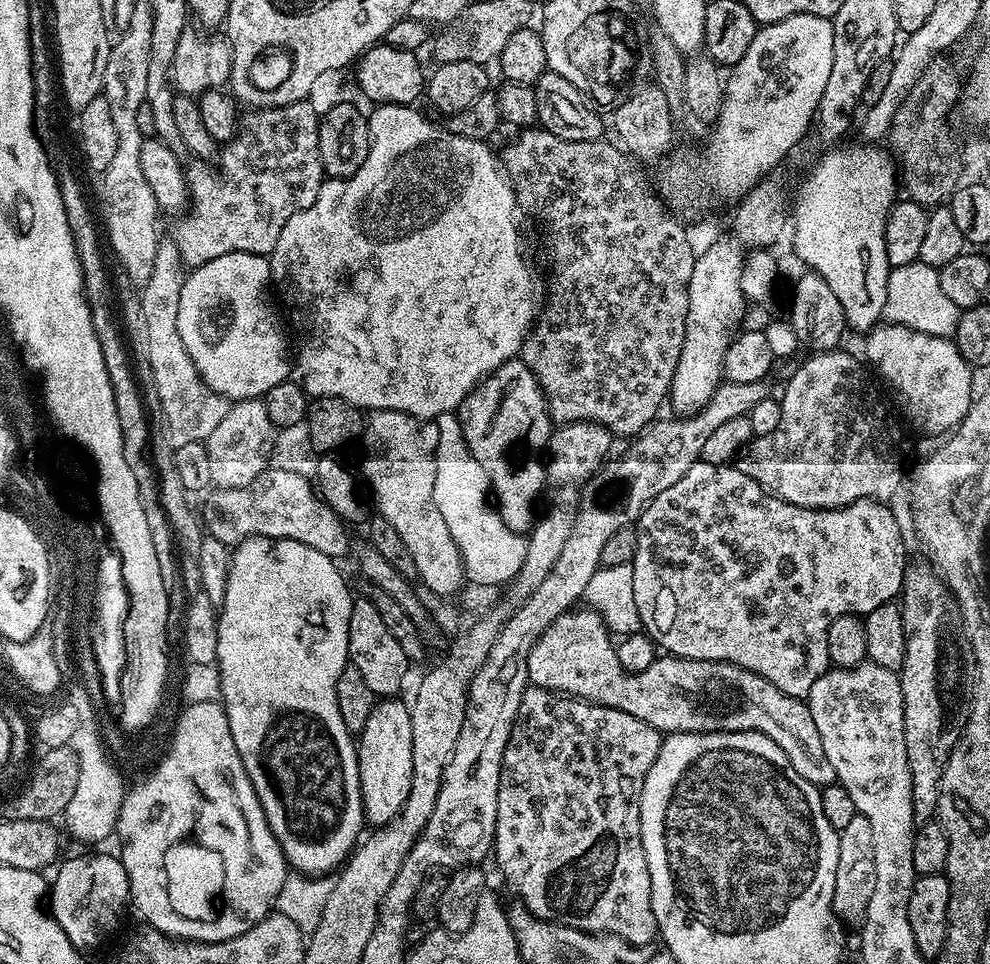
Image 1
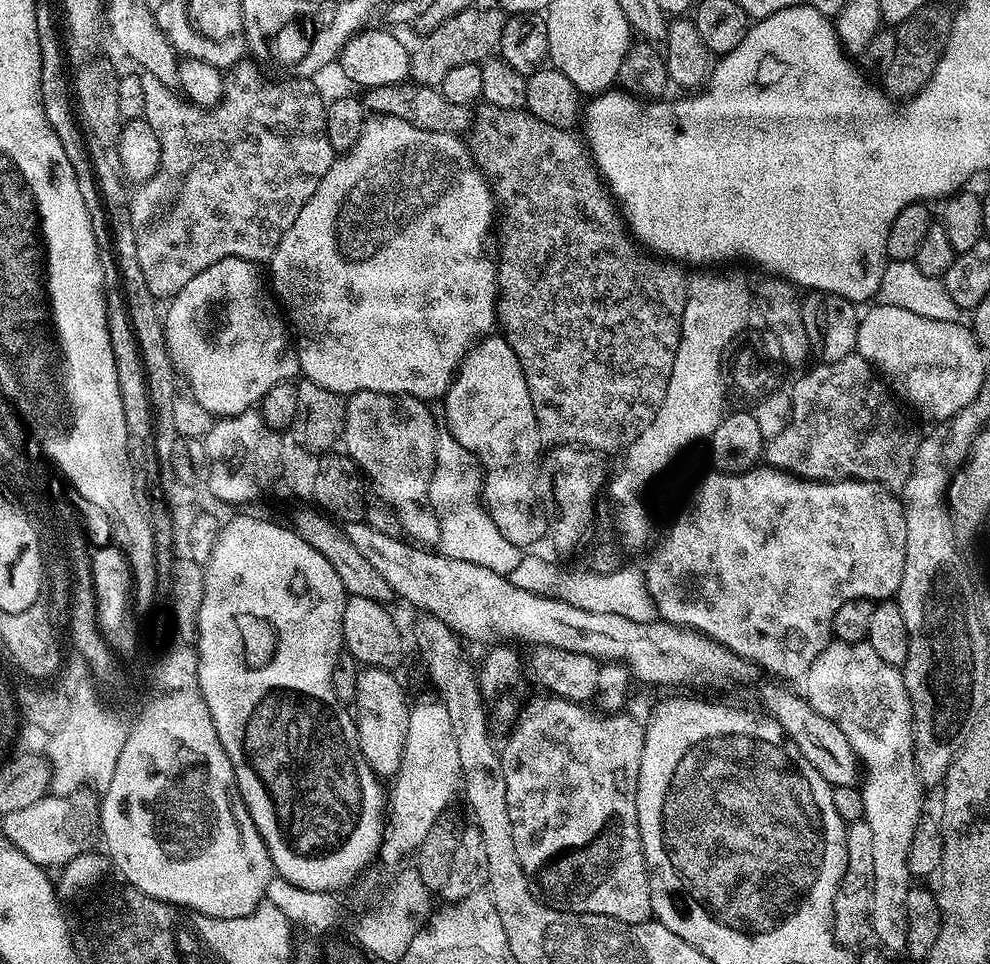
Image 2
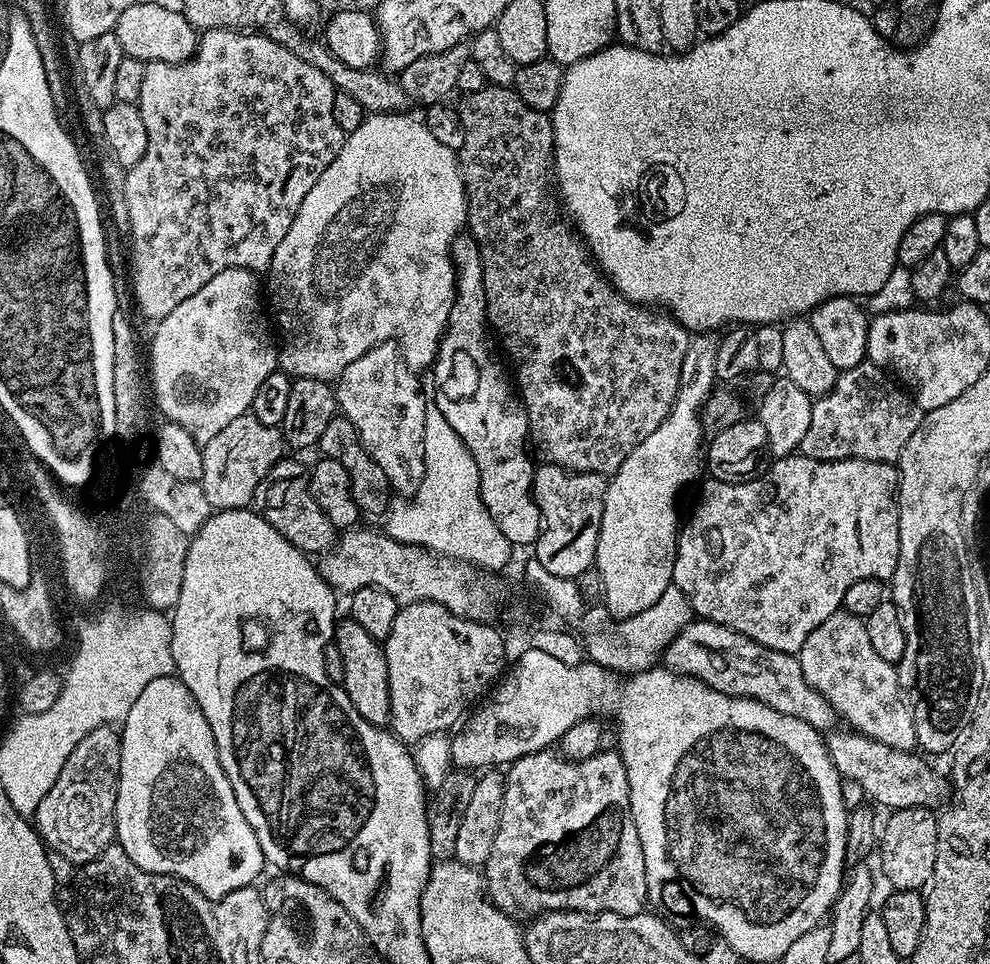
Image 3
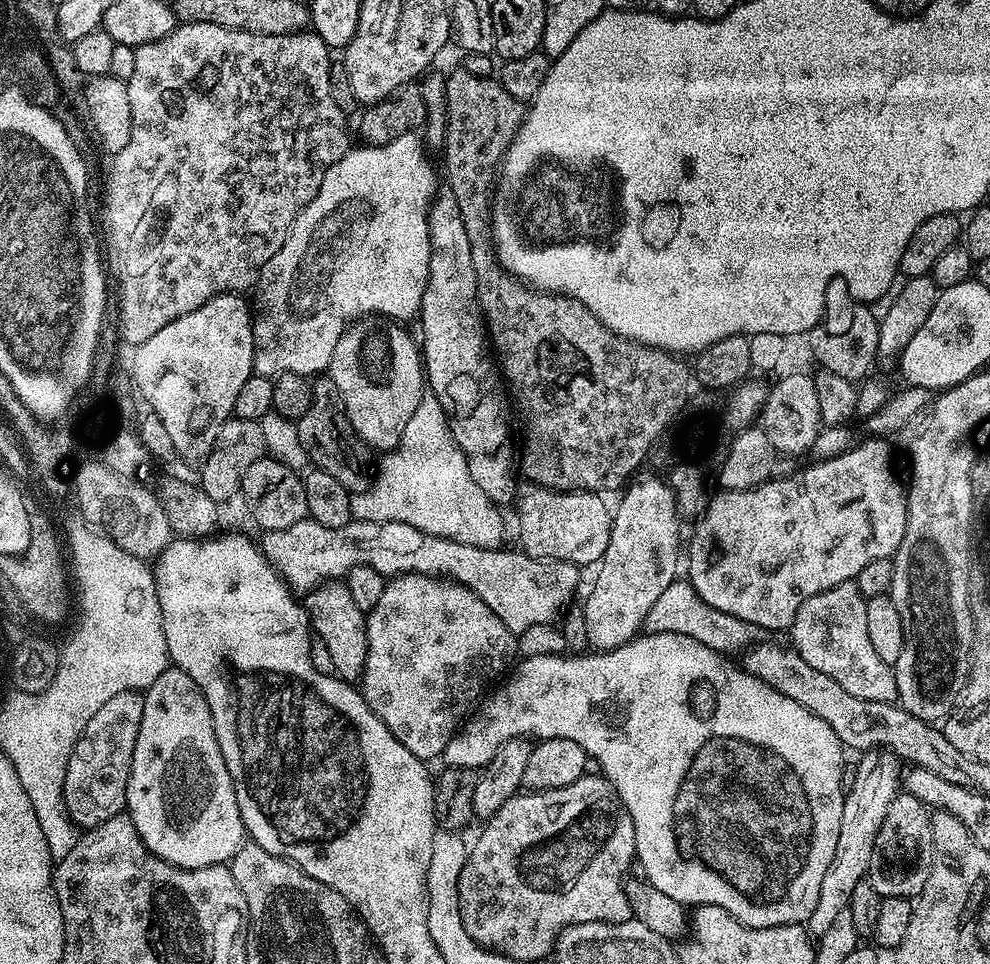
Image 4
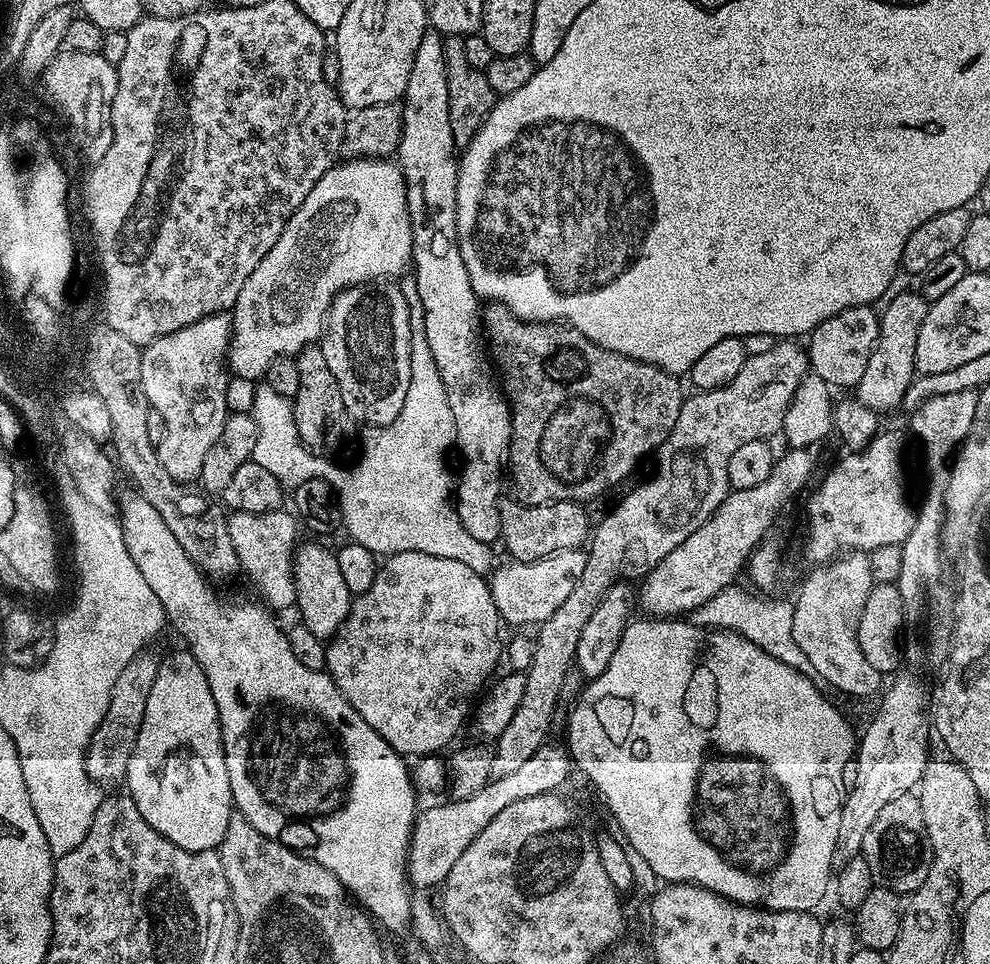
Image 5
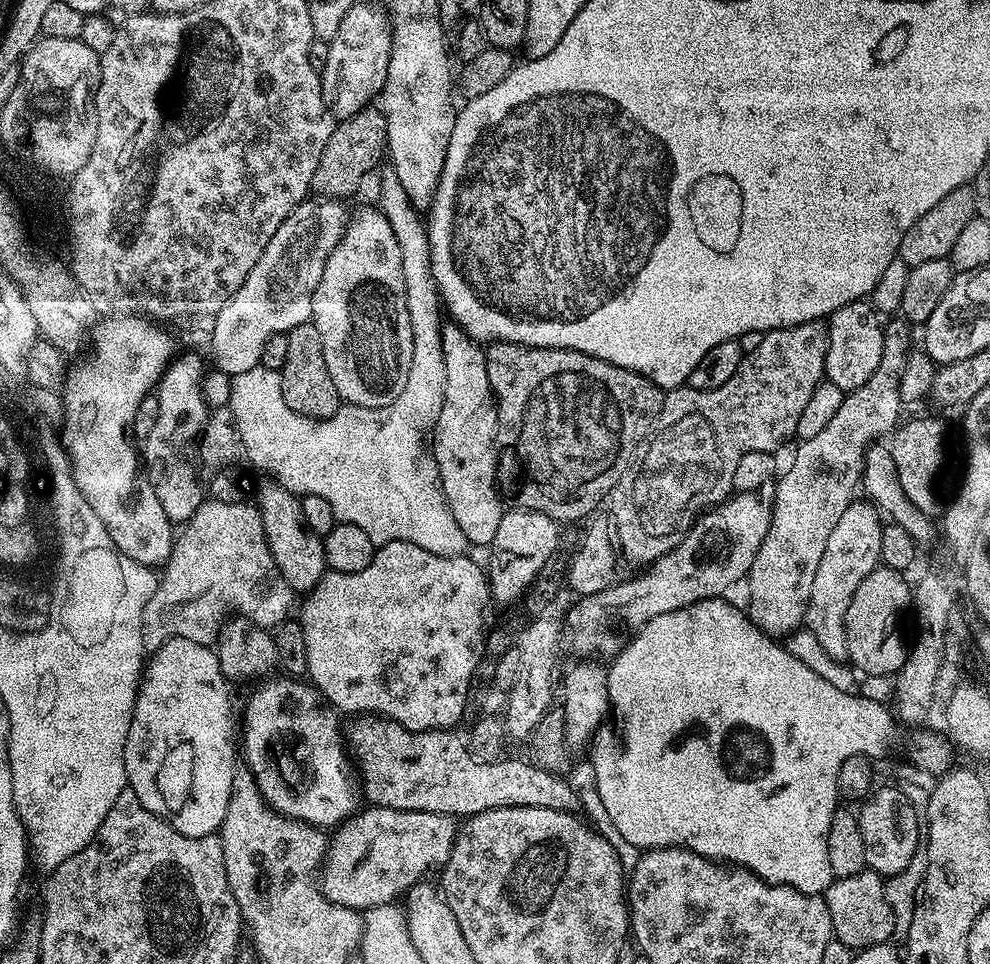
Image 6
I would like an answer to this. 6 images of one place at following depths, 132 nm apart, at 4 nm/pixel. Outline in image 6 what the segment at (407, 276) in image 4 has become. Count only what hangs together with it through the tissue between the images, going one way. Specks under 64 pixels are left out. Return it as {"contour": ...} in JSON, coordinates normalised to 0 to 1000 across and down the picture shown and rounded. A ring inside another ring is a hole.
{"contour":[[[339,205],[309,206],[281,234],[277,247],[265,259],[265,268],[261,268],[257,280],[248,284],[248,293],[224,317],[212,341],[214,369],[221,385],[236,391],[264,381],[265,363],[273,351],[314,333],[317,301],[325,293],[325,280],[329,280],[337,255],[347,245],[349,223],[343,211]]]}

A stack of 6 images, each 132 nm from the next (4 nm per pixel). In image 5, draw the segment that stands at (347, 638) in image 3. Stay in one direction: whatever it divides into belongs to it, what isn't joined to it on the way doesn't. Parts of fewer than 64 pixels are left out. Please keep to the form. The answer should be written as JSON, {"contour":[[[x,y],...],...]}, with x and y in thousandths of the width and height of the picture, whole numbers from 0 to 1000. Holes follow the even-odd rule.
{"contour":[[[304,563],[295,578],[295,603],[299,613],[297,631],[303,634],[302,646],[307,647],[309,654],[314,654],[321,663],[330,666],[347,647],[358,619],[354,612],[349,612],[338,572],[327,565],[330,563],[319,563],[323,564]]]}

